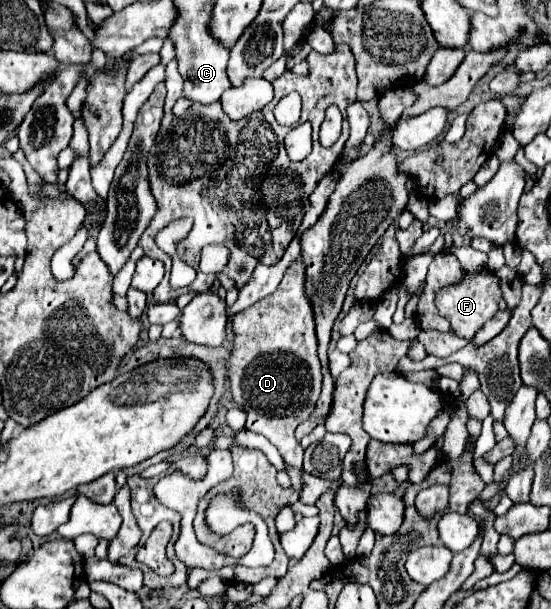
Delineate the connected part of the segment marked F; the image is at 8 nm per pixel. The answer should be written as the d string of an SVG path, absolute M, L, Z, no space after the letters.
M479 268L475 274L465 272L461 282L449 284L437 292L435 306L443 318L449 320L453 334L459 338L471 340L471 336L477 332L479 326L483 326L493 314L495 306L499 306L499 300L503 298L499 278L489 270L489 268Z

